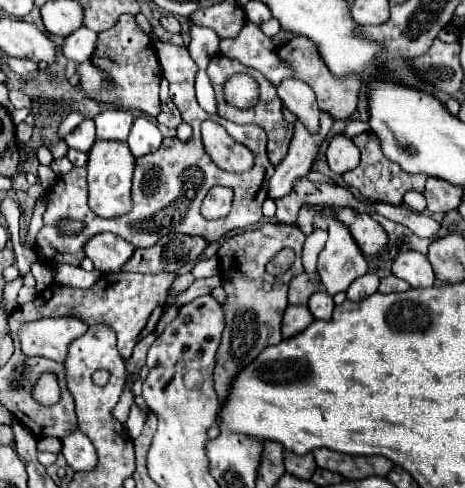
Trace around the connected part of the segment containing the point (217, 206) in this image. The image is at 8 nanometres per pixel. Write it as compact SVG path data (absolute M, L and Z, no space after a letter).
M215 186L205 196L205 200L201 204L201 214L209 214L209 218L213 218L213 220L223 218L231 210L231 200L233 200L233 190L225 188L225 186Z

